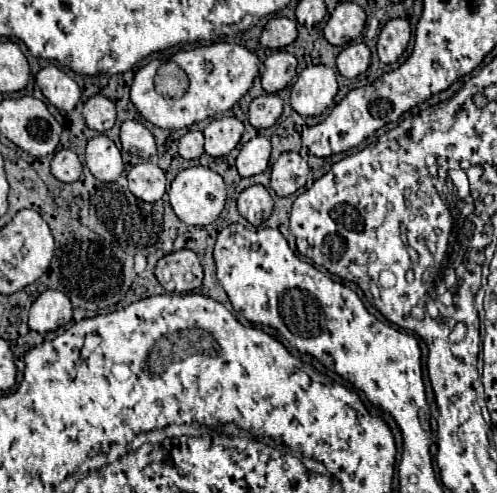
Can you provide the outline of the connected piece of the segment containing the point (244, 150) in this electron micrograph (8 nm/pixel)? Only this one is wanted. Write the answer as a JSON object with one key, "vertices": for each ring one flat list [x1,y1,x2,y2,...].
{"vertices":[[254,137,240,147,236,157,236,167,242,177,252,177,262,173,268,167,270,157,270,139,268,137]]}

